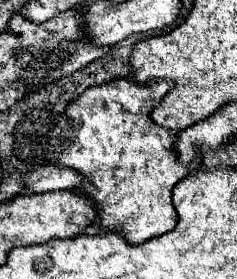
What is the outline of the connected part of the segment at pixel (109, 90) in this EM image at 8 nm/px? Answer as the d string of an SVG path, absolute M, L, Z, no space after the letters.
M119 77L115 81L95 85L69 103L65 117L49 133L51 147L45 153L49 163L81 171L85 175L81 191L97 201L101 225L109 231L121 233L127 241L147 241L151 237L159 237L175 229L179 221L171 201L171 191L175 183L189 173L187 167L179 161L179 153L175 151L175 139L179 137L179 131L159 127L151 121L151 111L173 87L175 83L165 79L155 79L141 85L131 77Z

